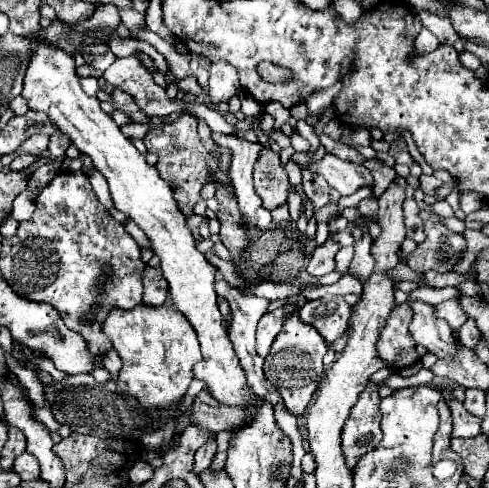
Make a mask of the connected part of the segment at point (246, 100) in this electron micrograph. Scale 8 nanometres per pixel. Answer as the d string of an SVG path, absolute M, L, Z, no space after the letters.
M240 94L240 100L242 100L242 112L246 116L262 116L262 108L260 108L260 102L256 102L254 98L250 98L250 94Z

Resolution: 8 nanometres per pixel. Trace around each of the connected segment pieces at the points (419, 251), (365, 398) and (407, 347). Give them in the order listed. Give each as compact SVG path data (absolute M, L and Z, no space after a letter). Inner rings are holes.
M424 224L426 240L424 244L416 246L416 250L408 258L408 266L414 272L438 270L438 272L452 272L454 266L464 258L466 240L462 234L448 230L444 224Z
M368 384L364 392L360 394L360 400L352 408L344 430L342 430L342 450L348 462L348 468L352 470L362 458L364 452L372 450L378 446L382 440L380 432L380 394L378 394L378 384Z
M406 302L396 304L386 320L386 326L380 330L380 338L376 342L378 358L382 358L388 368L402 370L420 360L416 352L416 342L410 338L408 324L410 306Z

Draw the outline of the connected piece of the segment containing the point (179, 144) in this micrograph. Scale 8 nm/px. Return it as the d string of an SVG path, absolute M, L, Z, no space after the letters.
M182 114L180 118L166 124L164 128L152 130L146 136L144 144L146 144L148 152L154 152L160 156L160 162L156 168L158 168L160 176L174 186L174 198L176 198L182 214L192 216L192 206L200 198L198 192L208 182L208 174L210 174L210 170L206 170L206 150L196 132L196 118L192 118L190 114Z

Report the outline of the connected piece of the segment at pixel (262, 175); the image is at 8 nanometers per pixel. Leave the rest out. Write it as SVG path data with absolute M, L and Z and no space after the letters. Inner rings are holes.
M264 144L254 166L254 188L266 210L272 210L288 200L290 180L280 162L280 154Z

